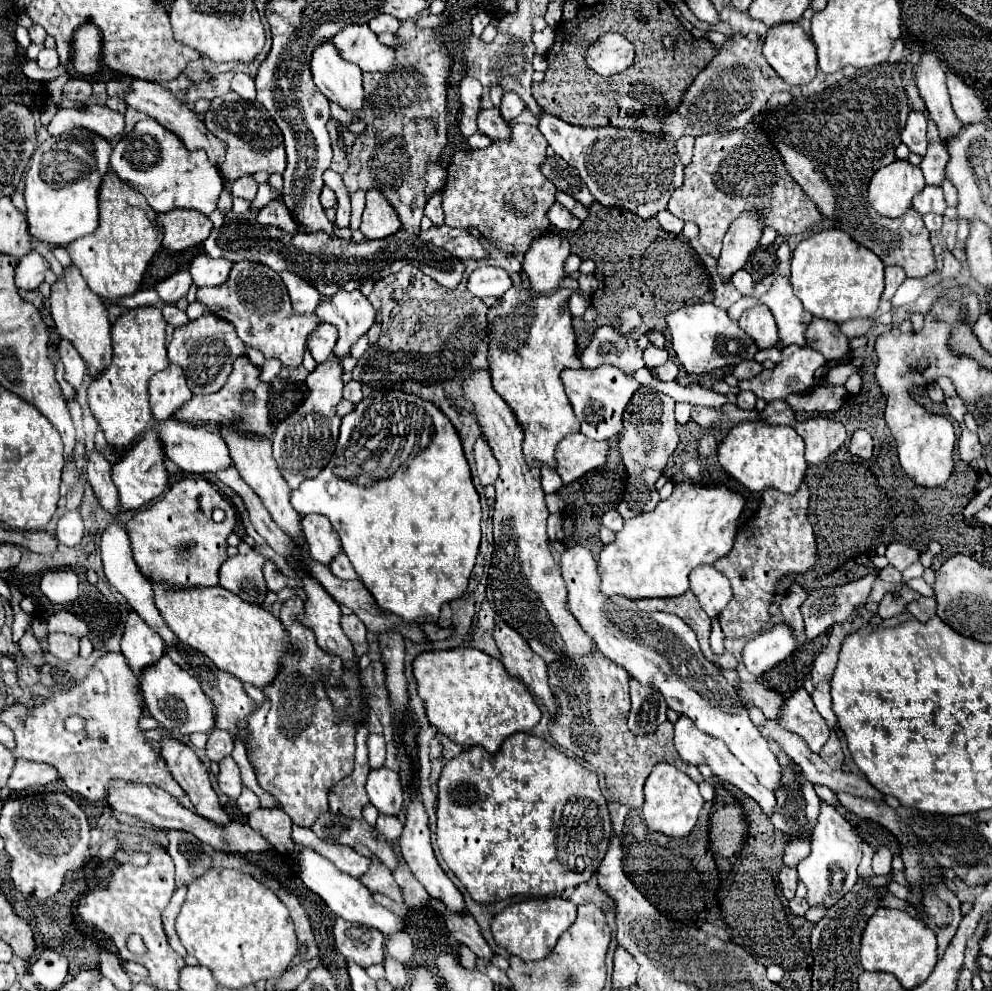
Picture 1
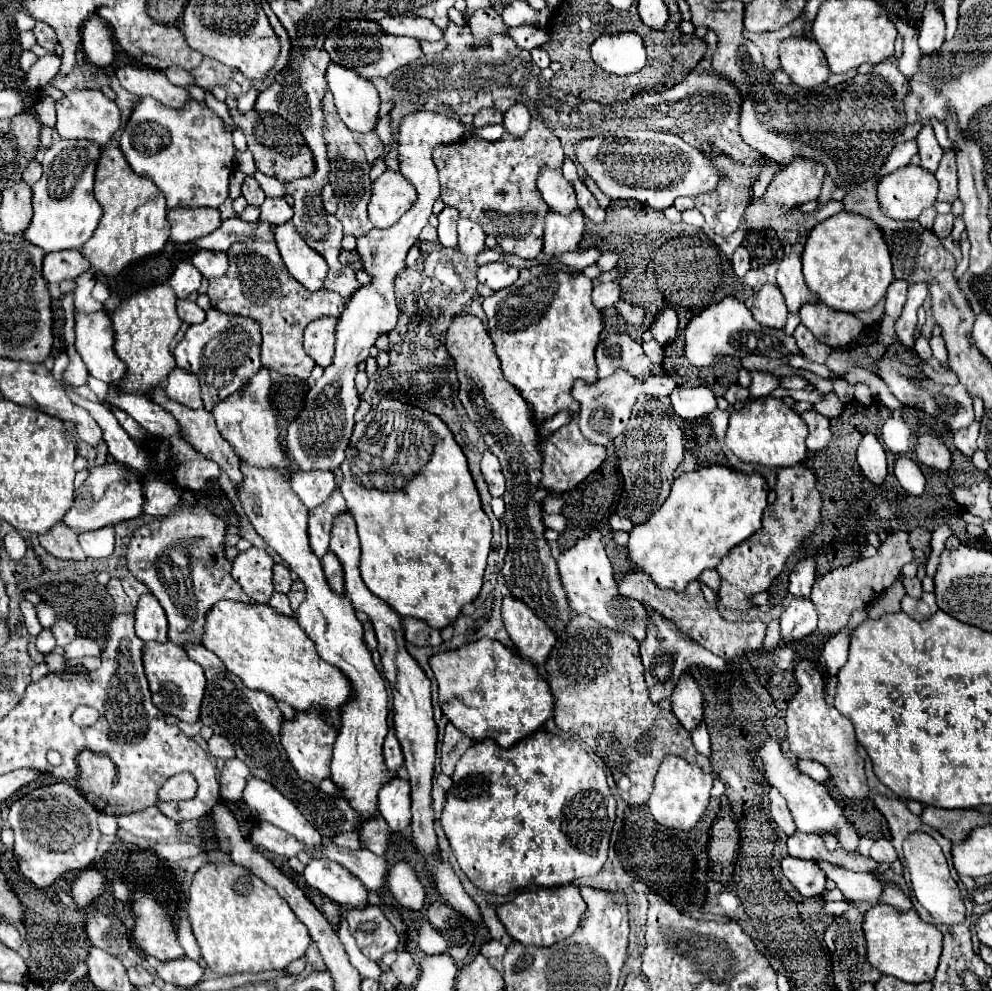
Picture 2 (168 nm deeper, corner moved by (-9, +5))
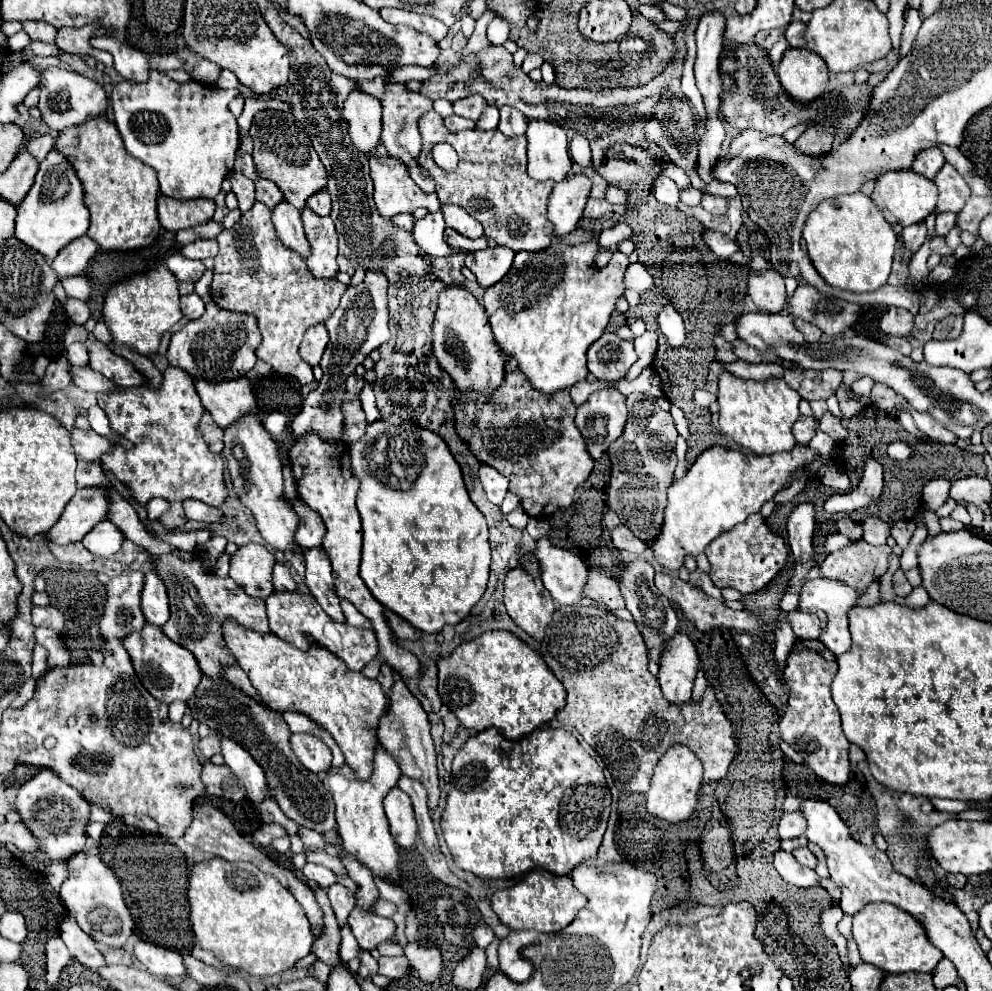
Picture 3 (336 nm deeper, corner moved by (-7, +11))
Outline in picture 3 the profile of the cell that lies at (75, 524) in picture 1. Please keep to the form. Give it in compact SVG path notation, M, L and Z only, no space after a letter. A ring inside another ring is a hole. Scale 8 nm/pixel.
M102 520L102 524L96 524L82 540L82 544L94 554L94 556L112 556L120 550L122 546L122 532L110 522L110 520Z

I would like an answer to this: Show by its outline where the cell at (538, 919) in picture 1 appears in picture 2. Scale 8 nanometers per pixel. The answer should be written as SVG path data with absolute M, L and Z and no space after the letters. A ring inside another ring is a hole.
M568 884L558 888L538 888L536 892L522 892L512 902L506 902L498 908L498 918L516 942L524 946L548 948L556 942L562 942L578 928L578 922L586 910L578 890L578 886Z

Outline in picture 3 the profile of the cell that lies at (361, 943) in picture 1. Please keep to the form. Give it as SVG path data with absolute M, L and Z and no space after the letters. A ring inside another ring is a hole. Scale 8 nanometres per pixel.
M354 908L348 916L352 934L356 936L360 948L374 950L380 942L388 940L396 932L396 924L390 918L382 918L360 908Z

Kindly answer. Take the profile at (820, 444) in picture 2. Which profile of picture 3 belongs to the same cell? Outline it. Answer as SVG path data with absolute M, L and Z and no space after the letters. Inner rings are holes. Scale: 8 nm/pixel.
M800 416L796 422L794 422L794 428L792 428L792 434L796 438L796 442L800 444L808 444L810 438L814 436L814 426L816 426L816 420L814 418L806 418L806 416Z

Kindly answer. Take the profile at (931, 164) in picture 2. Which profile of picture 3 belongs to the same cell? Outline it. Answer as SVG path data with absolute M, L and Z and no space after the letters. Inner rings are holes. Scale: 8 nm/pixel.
M930 148L930 150L926 150L926 152L922 152L922 154L916 156L916 160L912 164L912 170L918 172L918 174L922 174L924 178L932 180L936 176L936 172L944 166L944 162L946 160L944 160L942 150L940 148Z

